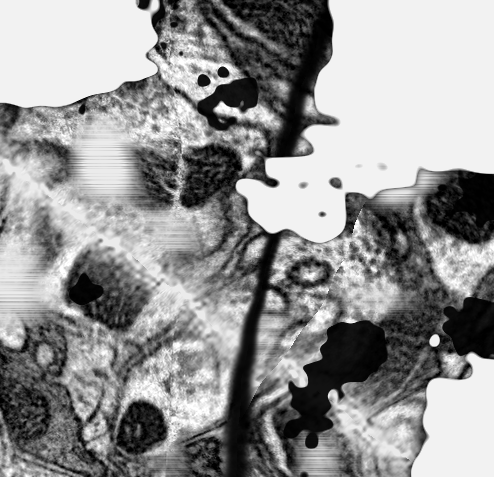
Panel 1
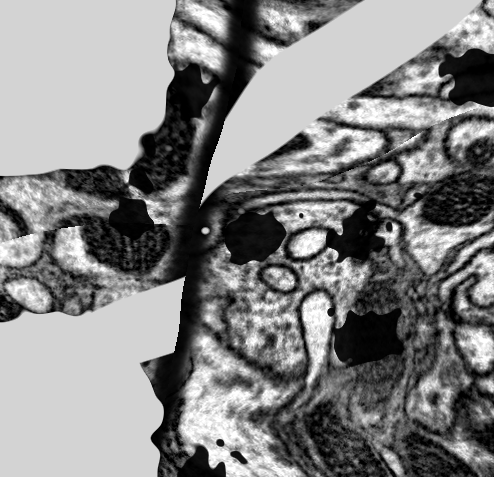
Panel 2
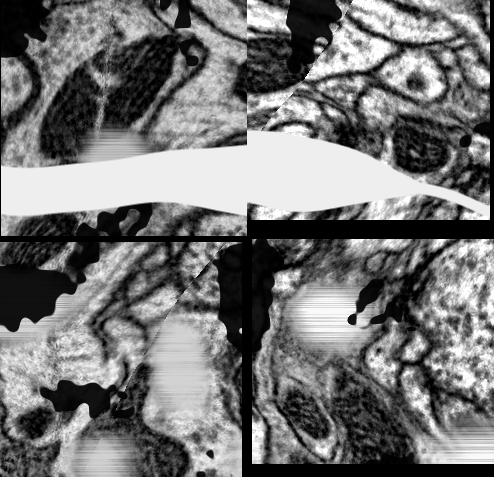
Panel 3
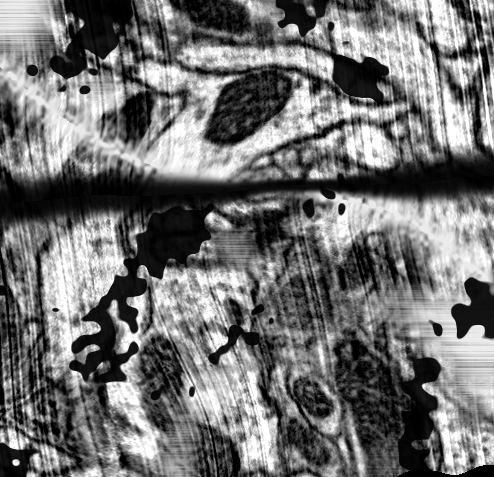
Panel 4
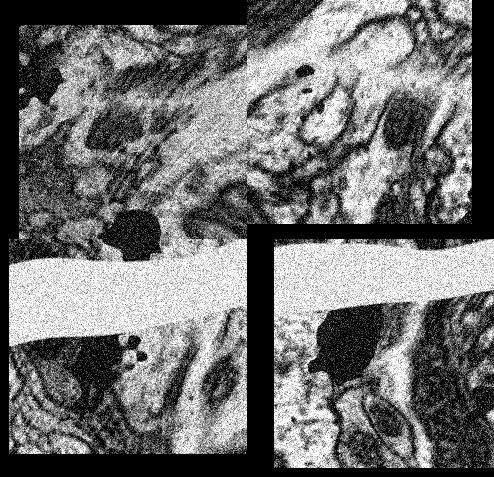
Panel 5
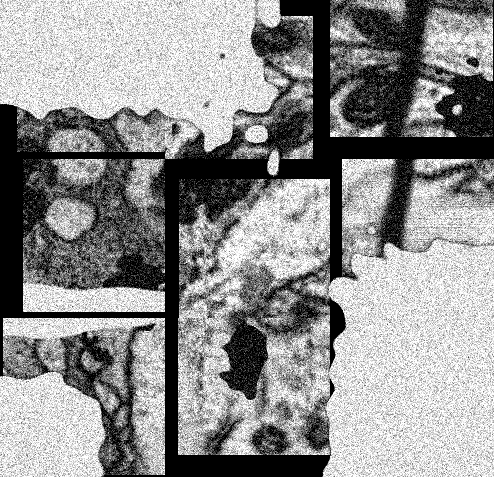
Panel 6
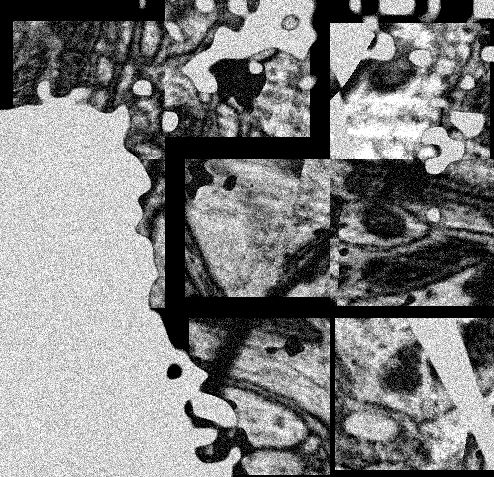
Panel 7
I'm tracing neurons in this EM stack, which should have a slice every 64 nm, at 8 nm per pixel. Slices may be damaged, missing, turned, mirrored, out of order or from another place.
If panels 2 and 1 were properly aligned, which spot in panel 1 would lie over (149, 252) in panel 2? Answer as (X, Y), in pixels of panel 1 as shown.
(136, 289)

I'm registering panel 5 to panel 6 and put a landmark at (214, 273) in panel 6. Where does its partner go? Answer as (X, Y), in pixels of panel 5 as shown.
(153, 169)

